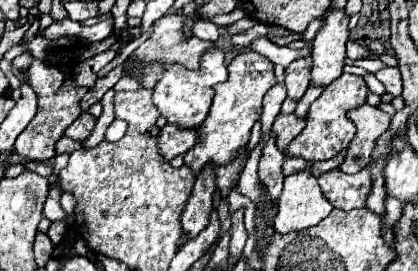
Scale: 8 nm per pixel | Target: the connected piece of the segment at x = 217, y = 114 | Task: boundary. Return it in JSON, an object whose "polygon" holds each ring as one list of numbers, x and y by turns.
{"polygon":[[253,51,239,53,229,63,229,79,225,83,219,83,215,87,213,105,209,111,209,117,199,125,199,141,197,145,185,153,185,165,227,165,235,159,237,149,241,149,251,135,253,125,261,117,261,103,265,93,275,85,275,71,273,63,267,61,267,57,261,57]]}

